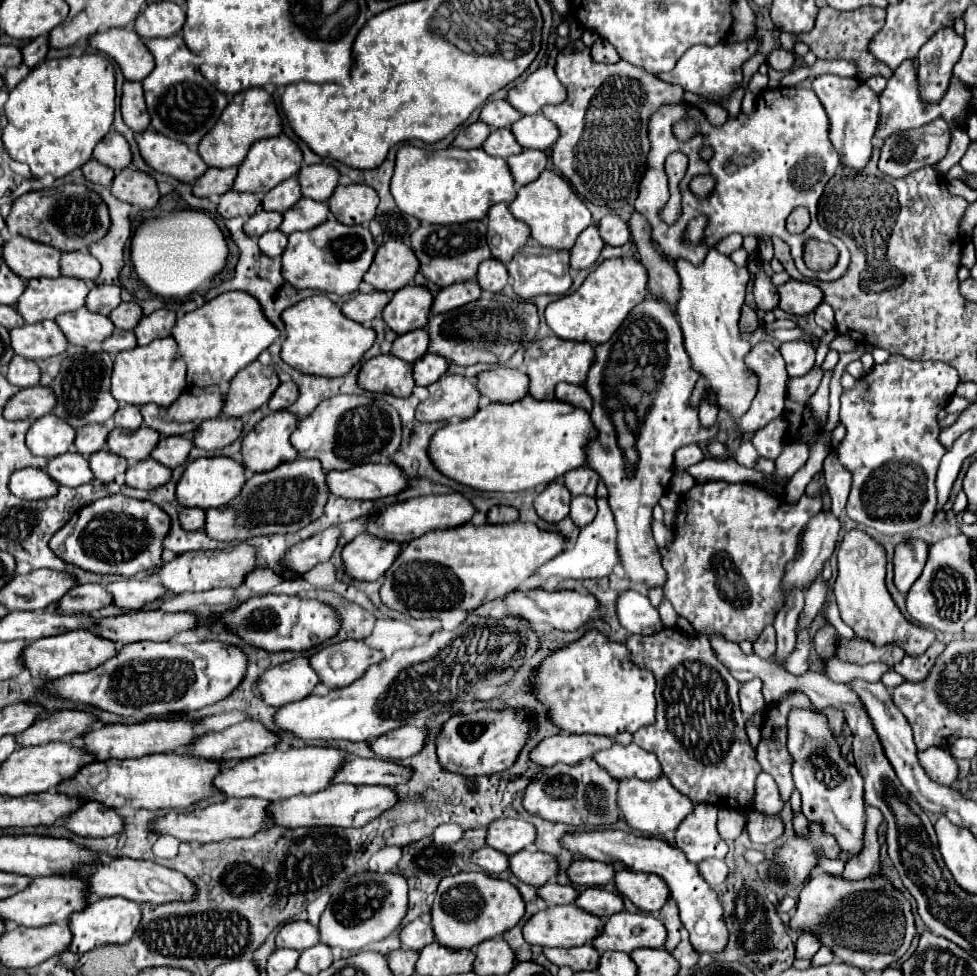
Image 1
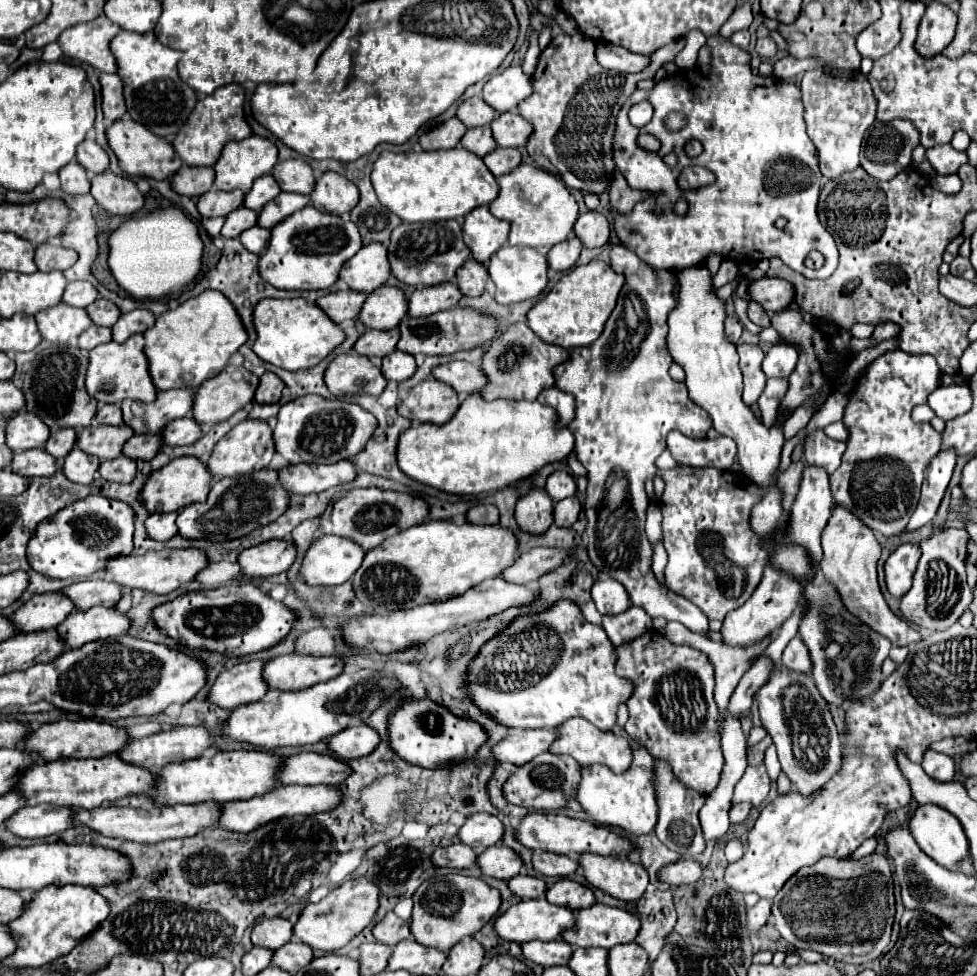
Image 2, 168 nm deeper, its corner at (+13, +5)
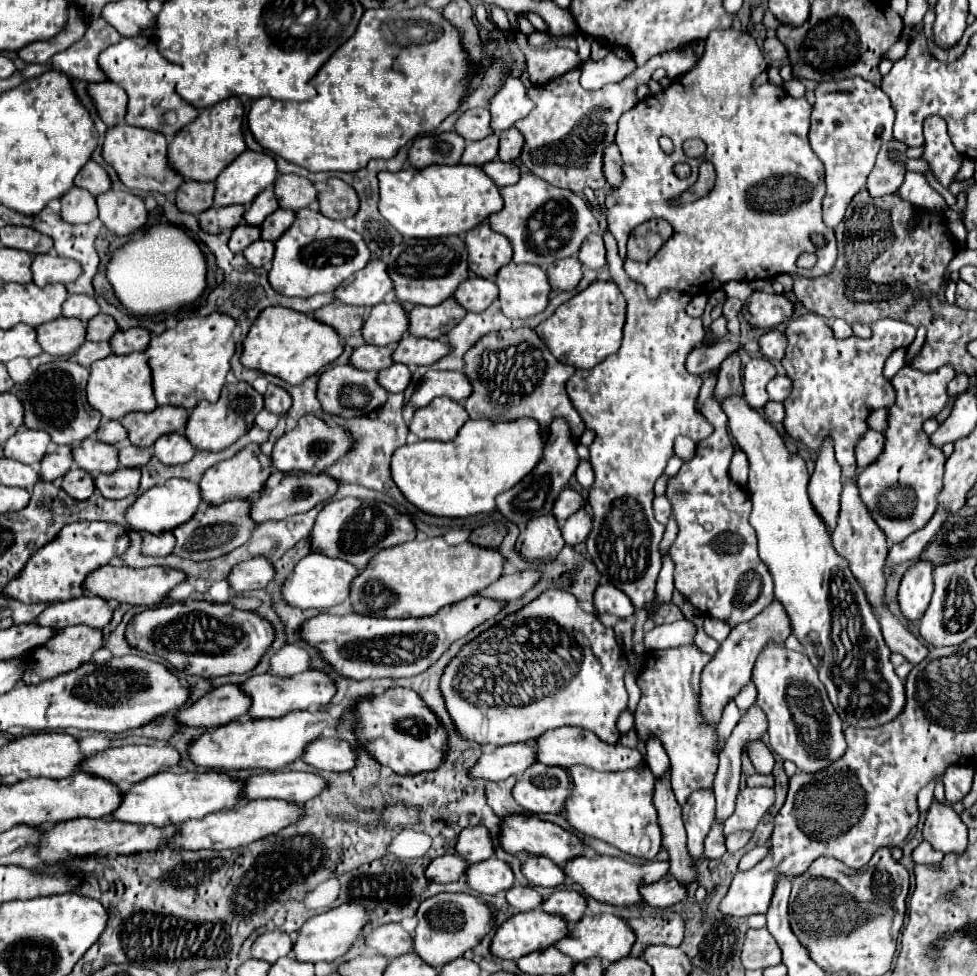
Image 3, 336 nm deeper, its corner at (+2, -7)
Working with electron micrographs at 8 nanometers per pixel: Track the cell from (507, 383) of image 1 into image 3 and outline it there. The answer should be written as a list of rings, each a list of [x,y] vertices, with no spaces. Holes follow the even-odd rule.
[[[427,371],[419,389],[413,393],[409,407],[419,409],[425,407],[435,397],[447,395],[455,399],[457,403],[465,403],[465,399],[471,395],[469,379],[465,379],[465,373],[459,371]]]

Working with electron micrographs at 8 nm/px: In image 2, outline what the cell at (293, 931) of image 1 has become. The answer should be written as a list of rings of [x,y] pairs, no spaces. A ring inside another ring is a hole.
[[[284,917],[262,919],[260,923],[254,925],[250,939],[258,947],[266,947],[266,949],[276,951],[278,947],[286,945],[292,939],[292,923]]]

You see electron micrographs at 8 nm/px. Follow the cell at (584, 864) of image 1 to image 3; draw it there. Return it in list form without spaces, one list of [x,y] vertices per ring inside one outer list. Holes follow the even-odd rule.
[[[529,857],[523,863],[523,873],[533,887],[559,887],[565,883],[565,871],[547,857]]]

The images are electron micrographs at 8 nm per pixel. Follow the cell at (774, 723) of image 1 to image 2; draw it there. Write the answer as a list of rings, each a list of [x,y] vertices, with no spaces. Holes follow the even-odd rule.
[[[748,767],[742,779],[734,787],[732,803],[750,803],[752,807],[762,805],[770,791],[770,777],[766,775],[766,767]]]

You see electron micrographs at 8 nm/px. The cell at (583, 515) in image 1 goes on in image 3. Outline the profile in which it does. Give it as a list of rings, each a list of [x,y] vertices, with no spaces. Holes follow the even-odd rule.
[[[579,509],[575,515],[571,515],[563,525],[561,525],[561,533],[567,545],[577,545],[581,541],[587,539],[591,531],[591,517],[585,509]]]

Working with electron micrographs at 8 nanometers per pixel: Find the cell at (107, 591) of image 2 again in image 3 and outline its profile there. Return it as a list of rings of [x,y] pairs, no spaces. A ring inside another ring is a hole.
[[[77,597],[61,603],[51,603],[39,617],[39,625],[47,625],[53,629],[63,629],[69,625],[89,625],[103,629],[113,617],[113,603],[101,597]]]

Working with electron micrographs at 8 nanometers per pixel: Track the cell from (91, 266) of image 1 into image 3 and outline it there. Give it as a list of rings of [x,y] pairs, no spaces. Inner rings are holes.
[[[37,255],[33,265],[33,283],[45,287],[49,283],[71,283],[81,275],[81,263],[77,263],[75,259],[67,259],[67,257],[59,257],[59,255]]]

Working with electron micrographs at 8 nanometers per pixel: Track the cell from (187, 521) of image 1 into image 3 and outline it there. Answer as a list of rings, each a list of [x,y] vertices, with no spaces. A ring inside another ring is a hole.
[[[173,533],[165,535],[143,535],[143,553],[165,557],[173,553]]]

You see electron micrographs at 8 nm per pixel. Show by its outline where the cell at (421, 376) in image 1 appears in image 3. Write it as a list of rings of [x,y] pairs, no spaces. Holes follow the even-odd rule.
[[[393,363],[391,367],[379,371],[379,383],[389,393],[403,393],[409,387],[411,379],[413,379],[413,375],[411,375],[409,367],[405,367],[401,363]]]

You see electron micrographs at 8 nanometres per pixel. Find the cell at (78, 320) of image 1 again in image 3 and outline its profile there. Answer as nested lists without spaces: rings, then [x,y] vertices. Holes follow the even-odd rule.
[[[57,317],[37,327],[37,341],[49,355],[73,355],[81,343],[85,343],[85,323],[79,319]]]

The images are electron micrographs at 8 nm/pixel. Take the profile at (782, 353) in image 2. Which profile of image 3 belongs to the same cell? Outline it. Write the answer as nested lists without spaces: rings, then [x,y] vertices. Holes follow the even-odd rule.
[[[775,375],[769,383],[767,383],[767,393],[771,401],[785,401],[789,397],[793,383],[787,375]]]

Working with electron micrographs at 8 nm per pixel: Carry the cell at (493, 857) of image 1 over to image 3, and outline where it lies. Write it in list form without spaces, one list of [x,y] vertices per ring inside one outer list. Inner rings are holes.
[[[443,855],[431,861],[425,875],[427,879],[437,883],[451,883],[451,881],[459,881],[459,877],[465,875],[465,867],[467,863],[457,855]]]

